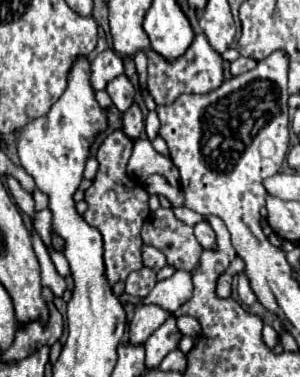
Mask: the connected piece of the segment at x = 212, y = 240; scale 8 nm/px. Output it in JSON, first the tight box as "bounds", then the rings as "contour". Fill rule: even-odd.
{"bounds":[194,222,216,250],"contour":[[[206,222],[196,224],[194,226],[194,234],[196,234],[196,240],[200,242],[200,246],[204,250],[214,250],[216,248],[216,234],[214,234],[214,230]]]}

